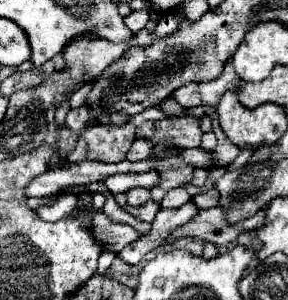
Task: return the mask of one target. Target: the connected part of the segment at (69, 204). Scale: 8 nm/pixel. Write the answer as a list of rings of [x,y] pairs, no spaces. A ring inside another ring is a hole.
[[[62,195],[54,205],[50,207],[38,207],[36,213],[44,221],[58,221],[64,215],[70,215],[76,209],[76,195]]]

